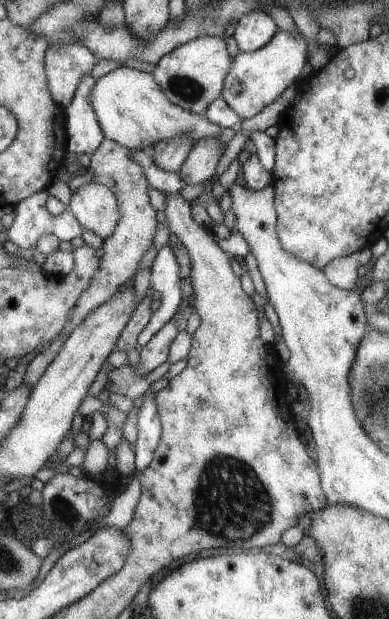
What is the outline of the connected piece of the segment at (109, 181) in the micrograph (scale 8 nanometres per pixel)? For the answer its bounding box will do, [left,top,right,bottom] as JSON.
[23,138,157,389]

